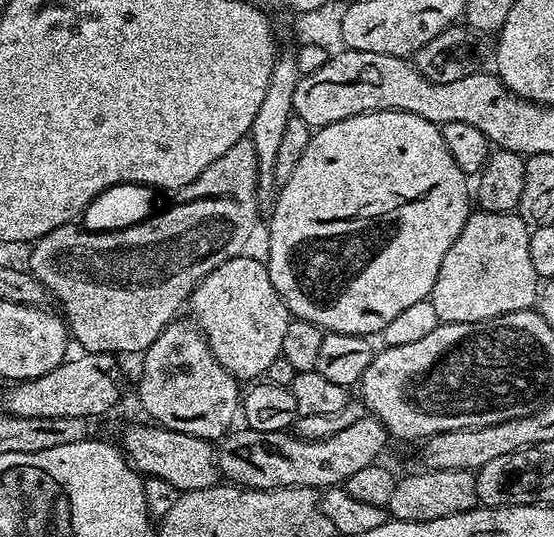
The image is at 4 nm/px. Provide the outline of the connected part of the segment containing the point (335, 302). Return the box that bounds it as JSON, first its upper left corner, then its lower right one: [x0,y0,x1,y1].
[265,110,472,335]

